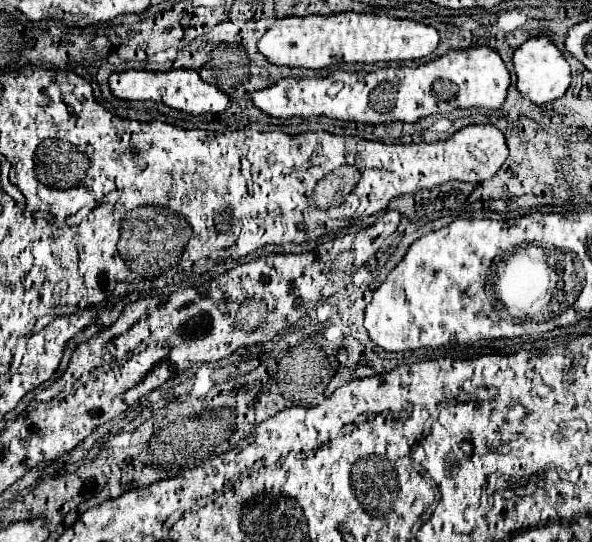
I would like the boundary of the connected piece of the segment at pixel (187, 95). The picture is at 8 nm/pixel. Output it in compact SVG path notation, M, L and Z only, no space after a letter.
M125 70L109 76L109 88L115 98L121 100L153 100L163 102L175 110L187 114L219 114L229 106L229 98L215 86L203 82L197 72L171 70L171 72L147 72L147 70Z

